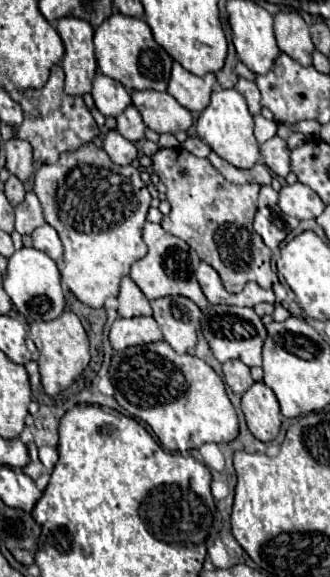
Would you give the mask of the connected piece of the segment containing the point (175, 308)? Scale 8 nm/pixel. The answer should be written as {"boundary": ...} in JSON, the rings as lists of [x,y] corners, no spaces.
{"boundary":[[[182,295],[154,299],[150,305],[164,333],[164,341],[168,341],[176,353],[192,353],[198,343],[196,331],[202,317],[198,305]]]}

